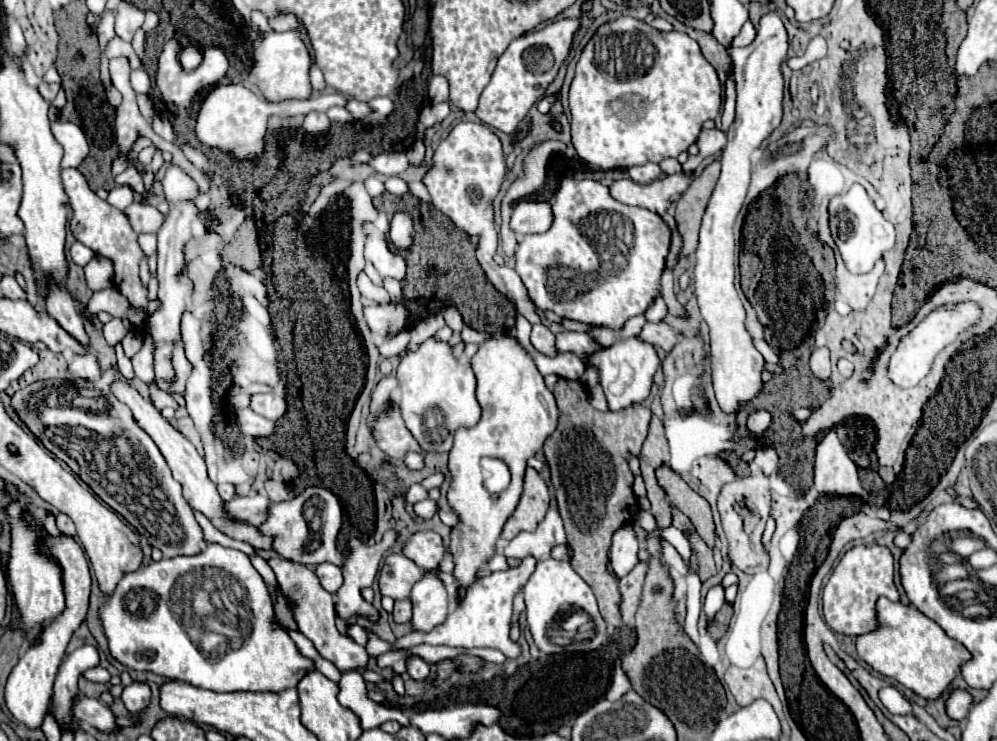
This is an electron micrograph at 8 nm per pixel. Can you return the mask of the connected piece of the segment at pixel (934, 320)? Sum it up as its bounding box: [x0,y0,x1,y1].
[889,302,981,388]

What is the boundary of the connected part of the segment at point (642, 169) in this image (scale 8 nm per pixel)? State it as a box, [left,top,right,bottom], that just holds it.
[627,164,661,184]

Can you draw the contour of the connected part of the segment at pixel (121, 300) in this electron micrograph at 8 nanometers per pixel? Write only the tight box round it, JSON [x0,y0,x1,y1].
[79,288,129,318]

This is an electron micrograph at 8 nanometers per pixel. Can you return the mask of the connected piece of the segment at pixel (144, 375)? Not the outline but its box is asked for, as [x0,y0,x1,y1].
[131,332,155,384]

